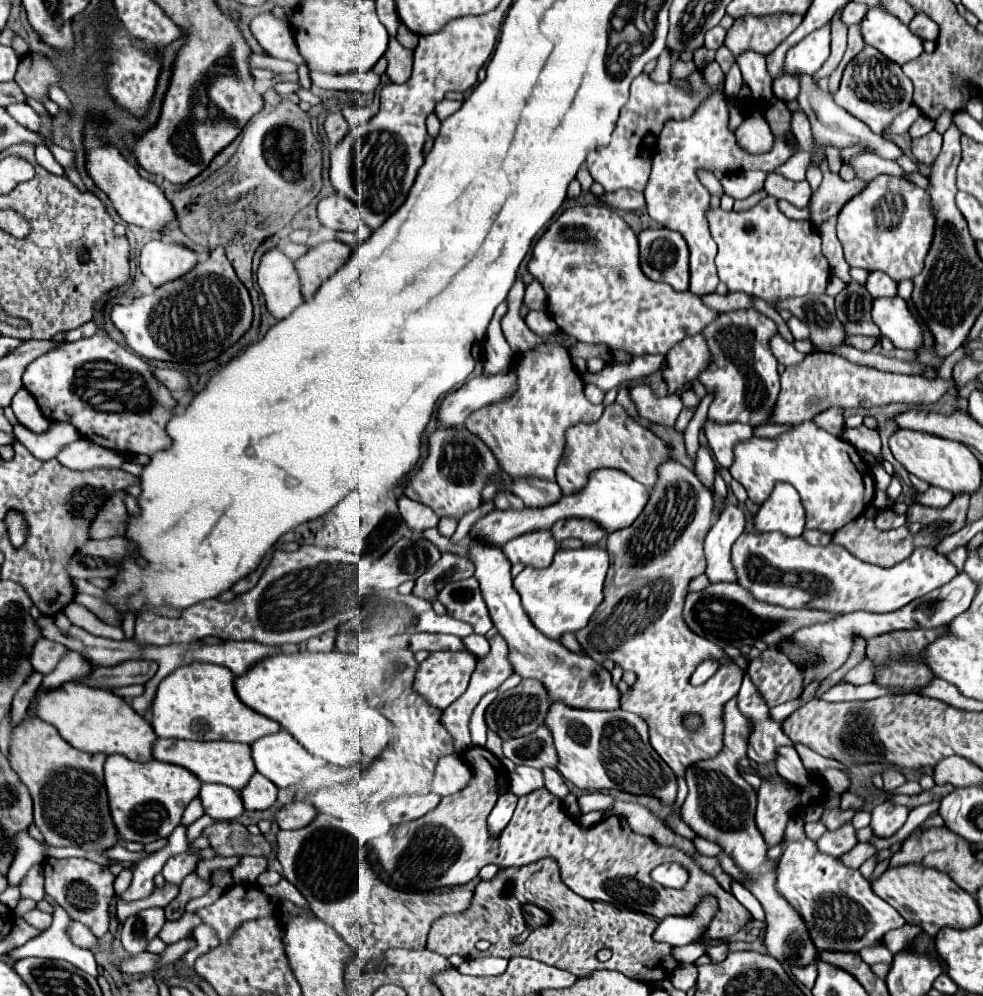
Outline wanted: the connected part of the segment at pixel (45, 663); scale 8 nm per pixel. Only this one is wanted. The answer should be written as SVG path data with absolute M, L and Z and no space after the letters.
M39 639L33 647L31 663L33 663L37 673L49 675L57 667L57 663L61 661L61 657L65 653L69 653L69 651L65 647L61 647L61 643L55 643L55 641L49 641L49 639Z

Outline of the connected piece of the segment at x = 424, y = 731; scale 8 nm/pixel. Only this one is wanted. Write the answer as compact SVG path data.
M395 651L387 657L385 665L383 665L383 681L377 683L377 687L373 689L373 697L371 703L387 717L395 723L393 735L389 745L383 749L383 753L371 763L369 769L361 771L361 777L357 781L357 787L363 791L363 799L367 803L373 805L383 805L395 797L403 797L403 795L415 795L415 793L427 793L431 787L431 779L433 779L433 771L435 765L439 761L439 757L453 753L453 741L451 735L447 733L447 729L441 725L441 709L431 707L421 695L417 695L415 691L411 691L411 679L413 673L417 669L417 661L413 659L411 651Z

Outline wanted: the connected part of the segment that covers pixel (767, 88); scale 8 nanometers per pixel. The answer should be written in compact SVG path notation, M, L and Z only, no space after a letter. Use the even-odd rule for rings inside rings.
M745 51L737 57L737 65L743 73L745 85L749 85L753 99L765 99L769 101L773 97L771 77L765 67L765 55L759 55L755 51Z

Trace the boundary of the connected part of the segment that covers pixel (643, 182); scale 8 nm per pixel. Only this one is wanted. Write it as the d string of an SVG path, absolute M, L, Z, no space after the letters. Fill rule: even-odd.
M641 73L631 83L631 97L621 107L615 131L611 135L611 143L591 151L587 157L587 169L589 169L591 177L597 183L601 183L605 191L633 189L633 191L643 193L643 187L647 187L647 179L651 175L651 163L643 161L639 155L643 135L652 133L658 137L665 119L669 119L669 117L687 119L695 109L697 109L697 97L691 97L691 95L679 91L671 83L663 83L663 85L653 83L645 73Z

